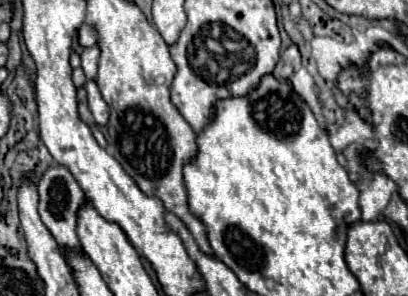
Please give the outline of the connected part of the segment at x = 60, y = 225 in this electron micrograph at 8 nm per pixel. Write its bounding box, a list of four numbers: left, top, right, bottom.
[38,165,86,251]

